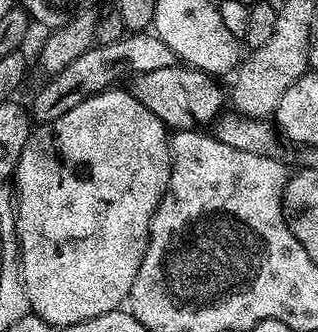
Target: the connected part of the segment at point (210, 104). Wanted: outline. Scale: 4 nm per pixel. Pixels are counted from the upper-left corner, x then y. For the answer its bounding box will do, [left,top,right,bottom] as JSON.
[131,64,227,131]

